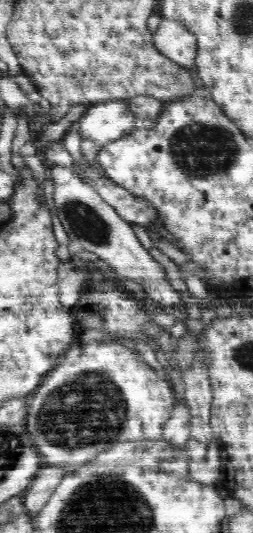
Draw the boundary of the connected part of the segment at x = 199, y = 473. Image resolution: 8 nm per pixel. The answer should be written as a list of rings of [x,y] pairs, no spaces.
[[[213,439],[207,444],[206,458],[203,462],[188,459],[189,476],[192,480],[207,483],[208,485],[221,483],[223,472],[222,446]]]

